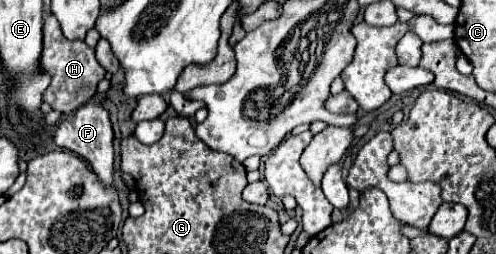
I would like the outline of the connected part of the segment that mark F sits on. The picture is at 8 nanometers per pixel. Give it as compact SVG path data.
M85 103L77 111L67 115L65 119L61 119L55 133L53 133L53 141L57 147L69 149L69 151L81 155L105 185L109 185L109 187L113 185L113 159L115 159L113 129L111 129L109 113L101 105Z

